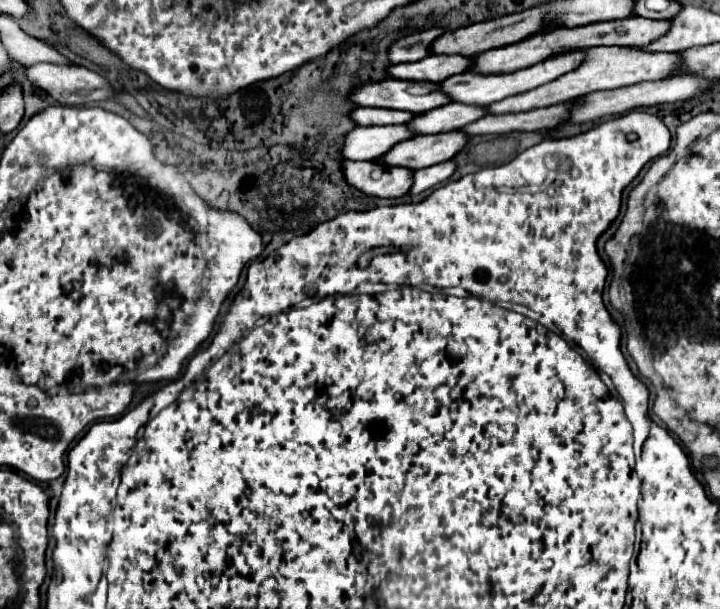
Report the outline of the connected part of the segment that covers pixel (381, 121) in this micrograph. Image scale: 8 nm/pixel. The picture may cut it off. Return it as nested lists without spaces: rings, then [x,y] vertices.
[[[357,108],[353,110],[351,116],[361,126],[385,126],[385,124],[407,124],[411,122],[413,114],[383,108]]]

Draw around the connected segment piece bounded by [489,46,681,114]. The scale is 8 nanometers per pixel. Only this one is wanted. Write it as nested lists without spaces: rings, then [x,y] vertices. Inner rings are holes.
[[[599,46],[599,48],[589,48],[587,50],[587,60],[573,72],[547,82],[539,88],[533,88],[529,92],[509,96],[501,102],[495,102],[489,106],[489,114],[509,114],[509,112],[527,112],[533,108],[543,108],[543,106],[553,106],[561,104],[567,100],[581,98],[589,92],[599,92],[599,90],[613,90],[621,86],[631,86],[639,84],[645,80],[659,80],[671,76],[677,68],[681,68],[681,58],[679,54],[667,54],[667,52],[657,52],[657,54],[647,54],[637,48],[623,48],[623,46]]]

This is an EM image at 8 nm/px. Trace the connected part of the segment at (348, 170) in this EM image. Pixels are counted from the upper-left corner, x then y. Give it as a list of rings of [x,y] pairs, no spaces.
[[[343,162],[347,182],[369,196],[399,198],[411,190],[413,170],[403,166],[387,166],[383,162]]]

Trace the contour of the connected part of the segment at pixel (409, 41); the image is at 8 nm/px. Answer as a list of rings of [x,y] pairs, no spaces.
[[[433,28],[433,30],[413,34],[413,36],[405,36],[399,42],[393,42],[393,46],[389,48],[389,60],[393,64],[423,60],[425,56],[431,54],[433,42],[445,32],[447,32],[445,28]]]

